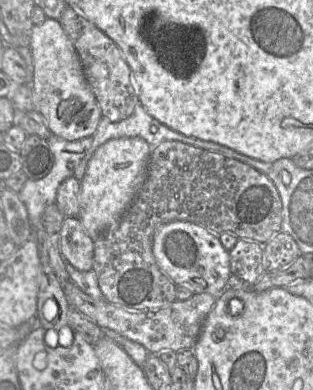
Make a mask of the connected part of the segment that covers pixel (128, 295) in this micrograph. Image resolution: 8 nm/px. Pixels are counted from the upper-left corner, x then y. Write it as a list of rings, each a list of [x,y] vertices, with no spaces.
[[[162,141],[152,149],[146,165],[145,178],[127,211],[94,240],[92,270],[106,301],[127,310],[151,311],[176,300],[176,284],[160,269],[152,248],[157,228],[172,221],[192,222],[217,236],[232,233],[239,239],[265,244],[282,231],[282,204],[273,182],[252,166],[181,141]]]

